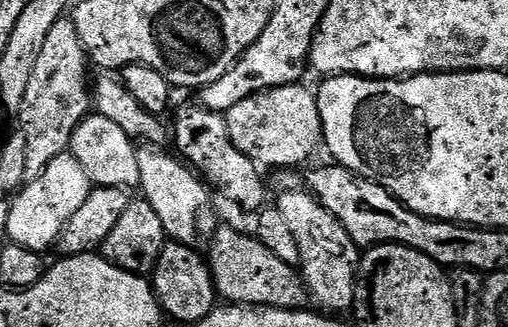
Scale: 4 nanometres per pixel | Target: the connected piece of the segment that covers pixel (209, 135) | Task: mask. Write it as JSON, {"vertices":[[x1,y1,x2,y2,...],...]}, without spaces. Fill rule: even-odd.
{"vertices":[[200,104,185,106,177,114,177,123,174,124,173,130,171,126,171,134,172,137,173,134,177,137,177,146,182,150,180,153,183,155,184,161,194,171,199,172,200,177,214,191,217,189,227,201,234,202,235,205,242,206,245,210,253,210,252,212,260,211,266,205,265,182,261,179,262,171,259,169,257,163,251,161,247,156,243,156,243,152,239,152,239,148,235,148,235,144,231,140,231,132,227,132,227,120,224,113,209,110]]}

